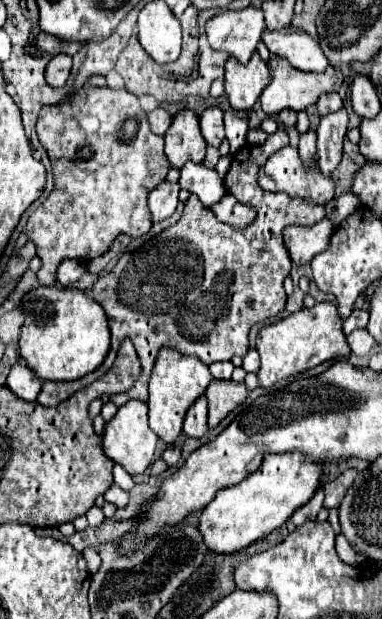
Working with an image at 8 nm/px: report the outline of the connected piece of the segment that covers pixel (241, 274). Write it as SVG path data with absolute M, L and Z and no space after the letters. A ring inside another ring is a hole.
M279 128L275 134L271 134L267 138L265 144L243 146L235 154L235 160L231 162L231 168L225 176L229 194L233 194L239 202L249 204L257 210L257 218L245 230L237 230L237 228L231 228L229 224L217 222L215 214L209 208L201 206L197 196L191 194L189 200L185 202L183 216L173 226L169 226L159 236L141 244L137 250L123 252L117 266L109 274L95 280L93 296L103 306L103 310L107 312L109 328L111 328L109 356L105 358L105 362L95 372L87 374L81 380L75 380L75 382L45 382L41 394L37 396L37 402L41 406L57 406L63 398L69 398L77 390L81 390L81 388L89 386L91 382L99 380L101 376L105 376L111 370L115 356L117 356L117 350L119 350L119 346L125 338L131 338L131 342L137 350L137 356L139 356L139 362L141 362L141 374L139 374L135 386L131 386L125 394L117 394L117 396L111 398L117 406L121 406L123 402L129 402L133 398L143 400L143 402L147 400L147 396L149 396L147 394L149 374L153 370L153 362L155 362L157 350L161 346L173 346L181 354L195 354L205 364L213 364L213 362L219 362L219 360L231 360L233 356L245 356L247 354L251 326L269 318L269 316L277 316L285 308L285 302L287 302L287 294L283 290L283 280L289 276L293 264L291 264L289 252L283 244L283 230L289 224L311 226L311 224L317 224L319 220L325 218L325 206L319 206L315 202L301 200L301 198L289 198L287 194L271 194L271 192L265 192L257 186L257 180L255 180L257 170L267 162L267 158L271 154L275 154L277 150L281 150L287 144L289 144L287 130Z

